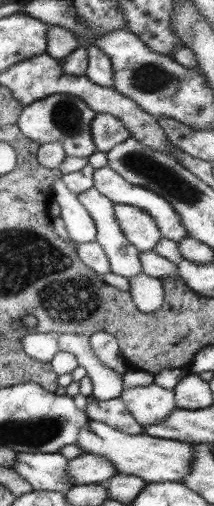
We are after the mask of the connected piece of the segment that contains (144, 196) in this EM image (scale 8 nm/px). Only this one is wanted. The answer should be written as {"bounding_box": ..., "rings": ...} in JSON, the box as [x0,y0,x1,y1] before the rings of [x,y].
{"bounding_box":[92,166,187,243],"rings":[[[108,166],[95,169],[92,180],[93,187],[114,204],[133,205],[147,213],[157,223],[161,238],[177,243],[187,236],[187,229],[179,221],[179,215],[161,195],[145,187],[131,185]]]}

